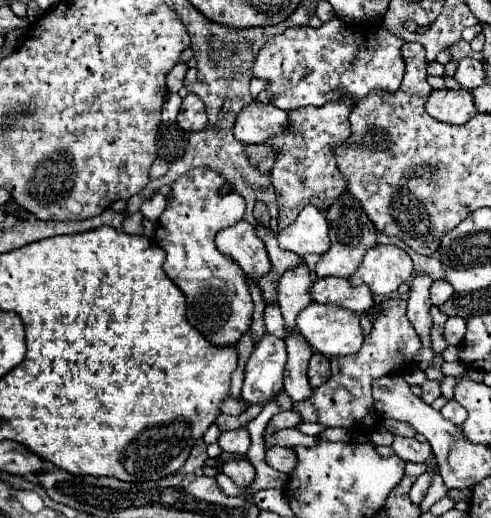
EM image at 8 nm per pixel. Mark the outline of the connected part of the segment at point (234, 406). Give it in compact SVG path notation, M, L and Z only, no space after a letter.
M226 397L224 405L222 405L222 413L228 413L228 415L240 415L248 405L244 401L236 401L232 397Z

